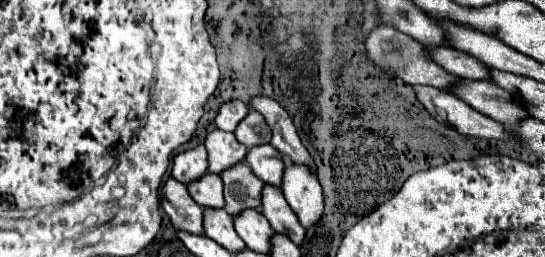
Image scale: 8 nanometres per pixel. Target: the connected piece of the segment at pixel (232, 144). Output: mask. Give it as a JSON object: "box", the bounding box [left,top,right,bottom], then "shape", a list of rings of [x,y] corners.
{"box":[204,129,248,173],"shape":[[[222,129],[210,131],[204,139],[204,145],[208,151],[208,163],[210,163],[208,169],[212,173],[220,173],[232,163],[242,161],[242,157],[246,157],[248,153],[248,149],[242,143],[238,143],[234,133],[226,133]]]}

